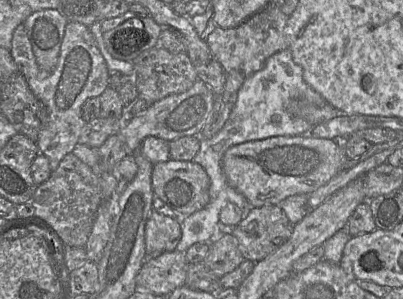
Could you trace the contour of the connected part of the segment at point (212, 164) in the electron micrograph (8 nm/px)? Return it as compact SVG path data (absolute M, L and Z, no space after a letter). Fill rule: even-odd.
M285 49L277 52L266 60L264 67L245 78L238 91L236 102L230 112L229 118L214 136L200 140L200 149L193 161L201 165L210 178L209 203L199 211L190 215L176 213L176 220L180 223L181 239L176 250L185 253L195 243L211 242L223 231L219 219L221 209L232 203L241 209L251 206L247 199L236 189L229 185L222 169L224 153L232 146L248 141L262 140L276 136L299 136L307 133L313 125L303 118L293 116L293 104L311 103L322 111L322 118L329 121L340 115L346 115L334 108L303 78L303 69L294 62L291 50ZM193 225L200 227L198 233L193 231Z

